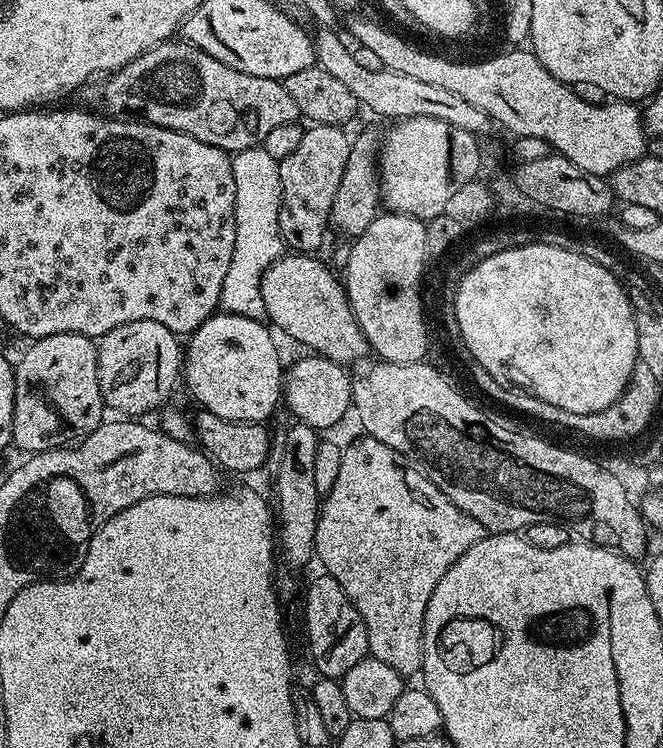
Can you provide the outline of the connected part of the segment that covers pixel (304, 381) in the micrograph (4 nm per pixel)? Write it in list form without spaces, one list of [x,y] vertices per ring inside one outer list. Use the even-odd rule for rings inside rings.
[[[304,354],[304,357],[297,362],[291,369],[287,369],[282,385],[282,400],[290,411],[296,415],[295,419],[302,424],[309,424],[311,428],[323,430],[323,428],[332,428],[344,415],[349,415],[352,408],[352,376],[347,372],[345,365],[336,364],[324,356],[315,354]]]

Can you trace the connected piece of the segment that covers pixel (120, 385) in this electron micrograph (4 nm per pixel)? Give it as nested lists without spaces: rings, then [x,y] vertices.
[[[149,320],[126,322],[99,337],[98,386],[105,405],[116,411],[113,413],[140,418],[143,412],[154,411],[171,394],[182,376],[182,344],[176,340],[177,333]]]

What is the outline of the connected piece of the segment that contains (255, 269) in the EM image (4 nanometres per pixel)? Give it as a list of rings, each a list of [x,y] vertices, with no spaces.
[[[263,146],[247,148],[232,156],[234,170],[234,254],[222,282],[220,308],[230,314],[263,321],[262,274],[285,255],[286,245],[278,226],[278,210],[282,206],[280,161],[270,158]]]

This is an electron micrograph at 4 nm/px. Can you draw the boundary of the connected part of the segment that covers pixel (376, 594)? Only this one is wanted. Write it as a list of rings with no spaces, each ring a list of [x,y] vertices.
[[[364,434],[361,437],[361,440],[356,440],[352,445],[344,448],[338,478],[335,479],[334,486],[328,491],[328,495],[323,497],[320,517],[316,523],[314,556],[317,561],[320,559],[324,563],[323,571],[332,576],[334,582],[338,582],[338,586],[342,586],[342,590],[346,590],[346,598],[350,598],[350,602],[358,610],[358,614],[362,614],[362,622],[366,626],[366,638],[368,639],[368,655],[378,658],[378,662],[386,662],[386,666],[398,670],[400,676],[411,678],[415,672],[417,675],[424,666],[424,615],[426,606],[430,602],[430,594],[434,594],[434,586],[438,586],[442,574],[446,574],[446,570],[450,570],[450,566],[454,566],[454,562],[458,562],[458,558],[462,558],[462,554],[466,554],[466,550],[470,550],[470,546],[479,542],[486,533],[482,522],[478,522],[474,518],[470,518],[470,514],[458,510],[458,506],[454,506],[454,502],[450,502],[450,498],[446,498],[446,494],[442,494],[442,490],[438,490],[438,486],[431,484],[419,468],[409,465],[407,458],[401,452],[386,446],[386,442],[378,442],[373,436]]]

